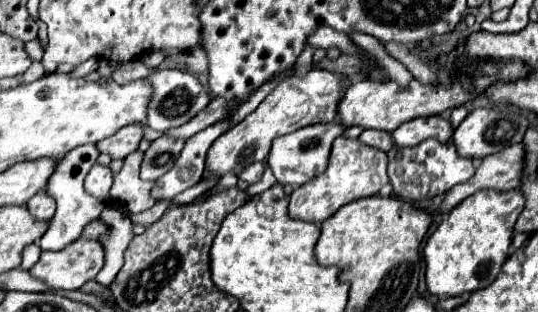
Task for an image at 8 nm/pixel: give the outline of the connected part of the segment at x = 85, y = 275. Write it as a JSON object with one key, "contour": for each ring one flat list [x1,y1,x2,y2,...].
{"contour":[[79,239,63,251,41,253,31,275,53,289,81,289,103,269,105,253,99,241]]}

